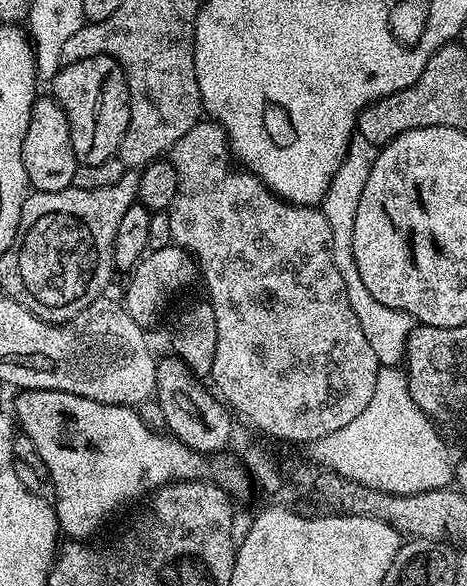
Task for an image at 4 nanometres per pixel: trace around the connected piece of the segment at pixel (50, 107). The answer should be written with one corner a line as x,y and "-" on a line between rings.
37,97
29,113
29,129
25,129
25,141
21,145
21,161
25,161
28,184
35,191
57,193
73,184
73,173
80,163
73,153
73,141
69,137
69,123
61,105
54,97

